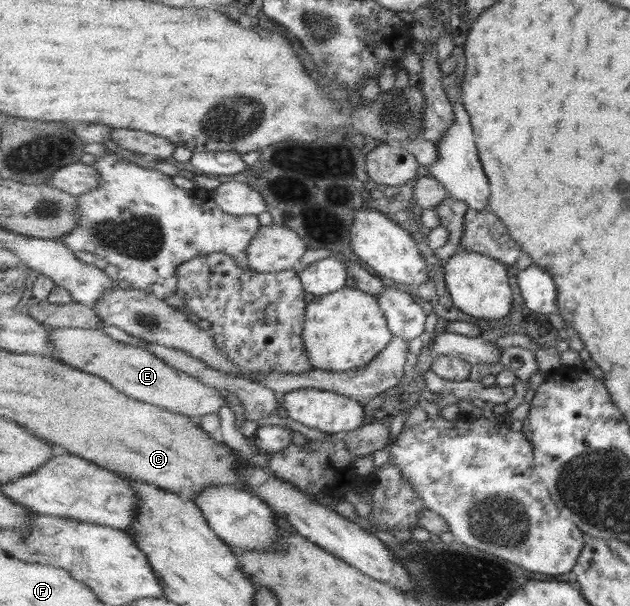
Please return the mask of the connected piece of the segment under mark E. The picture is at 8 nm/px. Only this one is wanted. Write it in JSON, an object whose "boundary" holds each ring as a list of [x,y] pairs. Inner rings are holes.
{"boundary":[[[51,328],[48,336],[54,346],[54,358],[59,359],[65,364],[70,364],[75,368],[82,369],[85,372],[93,373],[115,386],[119,392],[127,396],[135,397],[139,400],[147,401],[171,410],[179,412],[196,419],[200,419],[209,413],[217,413],[221,410],[228,410],[227,400],[216,388],[211,388],[189,374],[181,372],[172,366],[169,366],[164,360],[155,356],[143,347],[138,347],[129,343],[121,342],[111,338],[103,329],[84,329],[84,328]]]}

